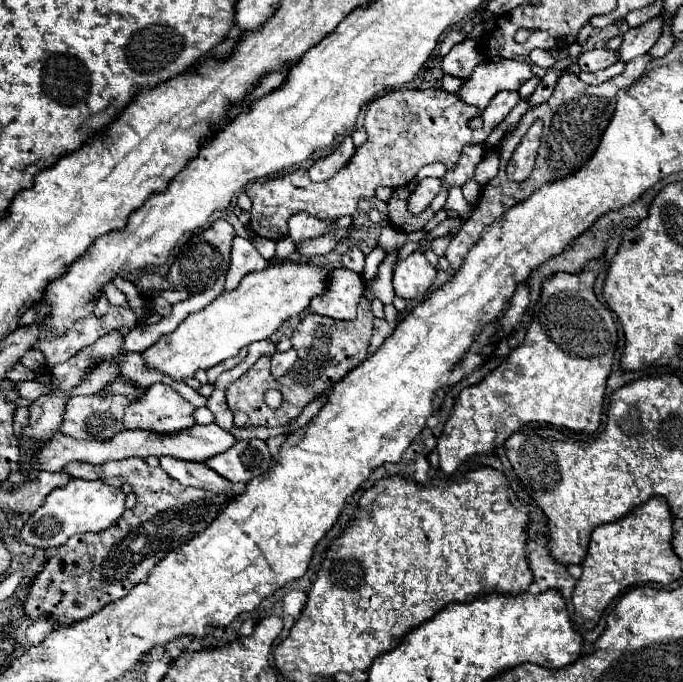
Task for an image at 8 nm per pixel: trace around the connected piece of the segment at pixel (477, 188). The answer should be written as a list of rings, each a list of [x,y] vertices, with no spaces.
[[[471,179],[462,187],[462,193],[470,204],[475,204],[481,192],[481,186]]]

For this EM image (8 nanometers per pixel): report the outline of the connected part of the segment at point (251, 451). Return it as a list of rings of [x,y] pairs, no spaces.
[[[251,439],[235,443],[223,455],[205,459],[205,465],[231,483],[247,483],[249,479],[263,475],[269,469],[271,455],[265,441]]]

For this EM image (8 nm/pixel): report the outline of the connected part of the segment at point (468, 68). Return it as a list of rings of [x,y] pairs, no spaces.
[[[463,41],[457,43],[443,59],[441,59],[441,69],[443,73],[457,77],[457,79],[469,79],[473,69],[485,61],[485,55],[481,53],[477,41]]]

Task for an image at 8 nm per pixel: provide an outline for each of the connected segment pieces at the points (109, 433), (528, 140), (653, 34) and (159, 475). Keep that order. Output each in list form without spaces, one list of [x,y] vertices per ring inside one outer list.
[[[125,395],[69,397],[59,433],[73,439],[111,439],[117,431],[125,431],[123,411],[127,405]]]
[[[535,121],[531,125],[531,129],[527,131],[527,135],[521,139],[517,151],[513,153],[509,167],[507,167],[507,177],[513,181],[523,181],[531,175],[533,167],[535,167],[535,157],[537,157],[537,149],[541,143],[541,123]]]
[[[655,17],[655,19],[647,21],[641,27],[629,29],[623,35],[621,47],[617,49],[619,61],[627,63],[627,61],[631,61],[637,55],[645,55],[657,43],[657,39],[661,35],[661,27],[663,27],[663,17]]]
[[[139,457],[109,461],[103,465],[69,463],[63,467],[63,471],[69,471],[69,477],[83,479],[123,477],[133,485],[137,505],[127,509],[121,519],[117,519],[105,531],[75,535],[69,543],[55,549],[45,569],[31,583],[25,599],[25,613],[31,619],[57,619],[61,625],[87,619],[95,611],[101,611],[107,603],[125,597],[133,585],[149,577],[149,571],[171,549],[187,543],[197,533],[207,529],[229,503],[229,497],[225,495],[213,495],[213,491],[201,491],[177,483],[177,479],[169,477],[161,467],[153,469]]]

